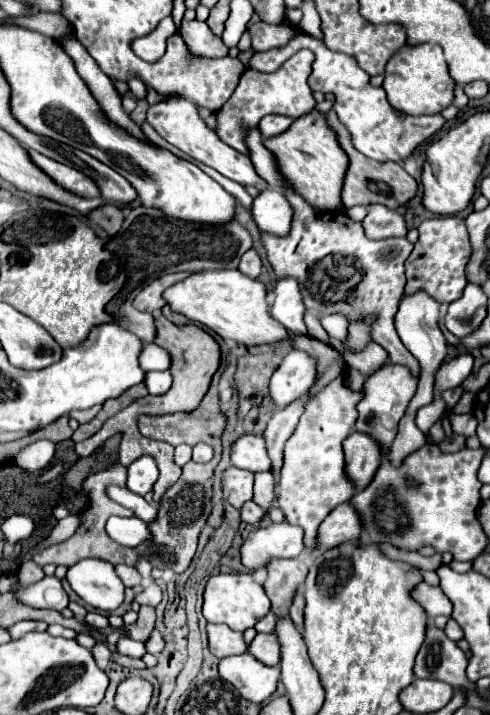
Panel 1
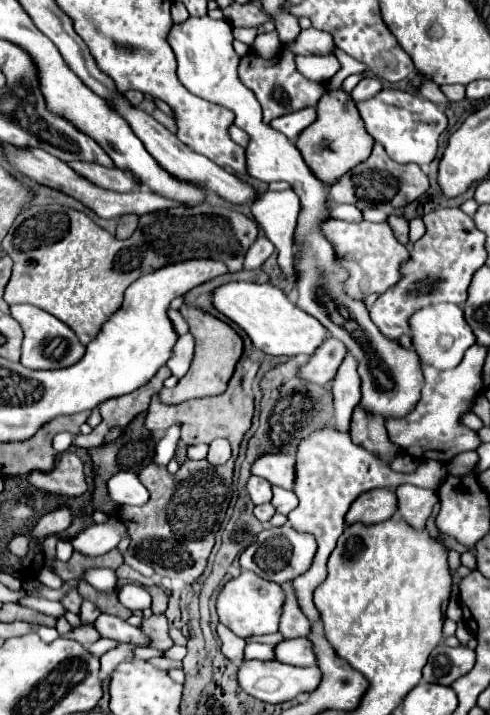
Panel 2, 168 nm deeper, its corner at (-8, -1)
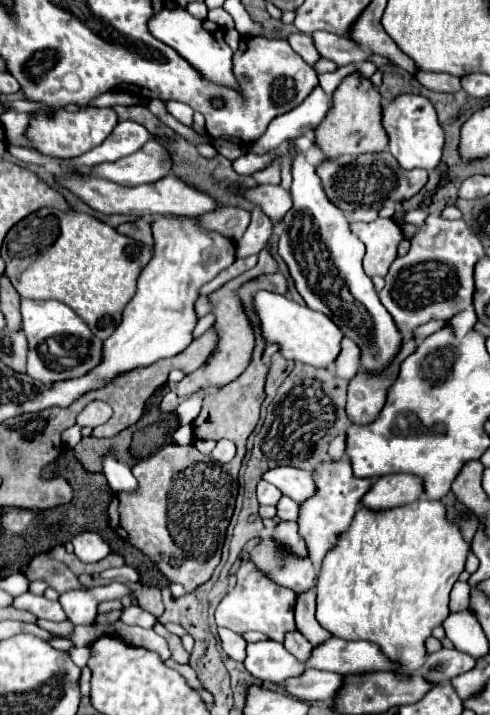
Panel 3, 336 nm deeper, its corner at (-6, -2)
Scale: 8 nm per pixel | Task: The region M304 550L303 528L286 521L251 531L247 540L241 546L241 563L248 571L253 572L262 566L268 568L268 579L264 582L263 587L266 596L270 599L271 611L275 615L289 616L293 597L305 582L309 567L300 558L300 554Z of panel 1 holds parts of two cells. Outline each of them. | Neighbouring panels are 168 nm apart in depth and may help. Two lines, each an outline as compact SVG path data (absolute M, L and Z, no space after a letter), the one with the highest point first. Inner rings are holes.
M286 521L273 523L250 532L241 546L241 563L253 572L262 566L267 567L271 559L300 557L304 550L303 528Z
M300 557L271 559L267 563L268 579L263 587L271 602L271 611L278 616L289 616L289 608L296 591L302 588L309 567Z

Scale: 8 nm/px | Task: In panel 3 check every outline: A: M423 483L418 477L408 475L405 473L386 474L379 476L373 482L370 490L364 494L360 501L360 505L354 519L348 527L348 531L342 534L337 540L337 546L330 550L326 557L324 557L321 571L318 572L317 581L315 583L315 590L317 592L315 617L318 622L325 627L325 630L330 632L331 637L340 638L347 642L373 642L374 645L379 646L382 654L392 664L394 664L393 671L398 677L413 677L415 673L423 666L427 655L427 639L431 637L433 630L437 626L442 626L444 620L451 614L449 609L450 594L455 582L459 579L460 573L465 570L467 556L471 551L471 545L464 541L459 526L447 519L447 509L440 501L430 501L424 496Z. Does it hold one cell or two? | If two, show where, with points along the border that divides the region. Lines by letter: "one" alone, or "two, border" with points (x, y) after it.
A: two, border (423, 496), (410, 505), (399, 505), (378, 511), (360, 505)

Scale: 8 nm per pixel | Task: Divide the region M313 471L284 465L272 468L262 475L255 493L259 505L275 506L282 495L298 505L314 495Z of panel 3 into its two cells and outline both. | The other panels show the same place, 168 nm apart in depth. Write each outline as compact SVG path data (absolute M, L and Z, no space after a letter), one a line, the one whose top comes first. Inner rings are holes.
M284 465L272 468L262 475L261 480L276 486L284 496L298 505L314 495L313 471Z
M261 480L257 483L257 487L255 490L257 495L257 500L259 505L272 505L275 506L278 501L280 501L280 497L282 497L282 492L270 484L269 482L265 482Z

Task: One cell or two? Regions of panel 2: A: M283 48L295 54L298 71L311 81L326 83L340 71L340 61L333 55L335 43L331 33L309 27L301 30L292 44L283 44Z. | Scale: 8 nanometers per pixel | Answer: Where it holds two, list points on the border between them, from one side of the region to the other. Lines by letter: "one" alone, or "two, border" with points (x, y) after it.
A: two, border (332, 54), (298, 54), (295, 56)

